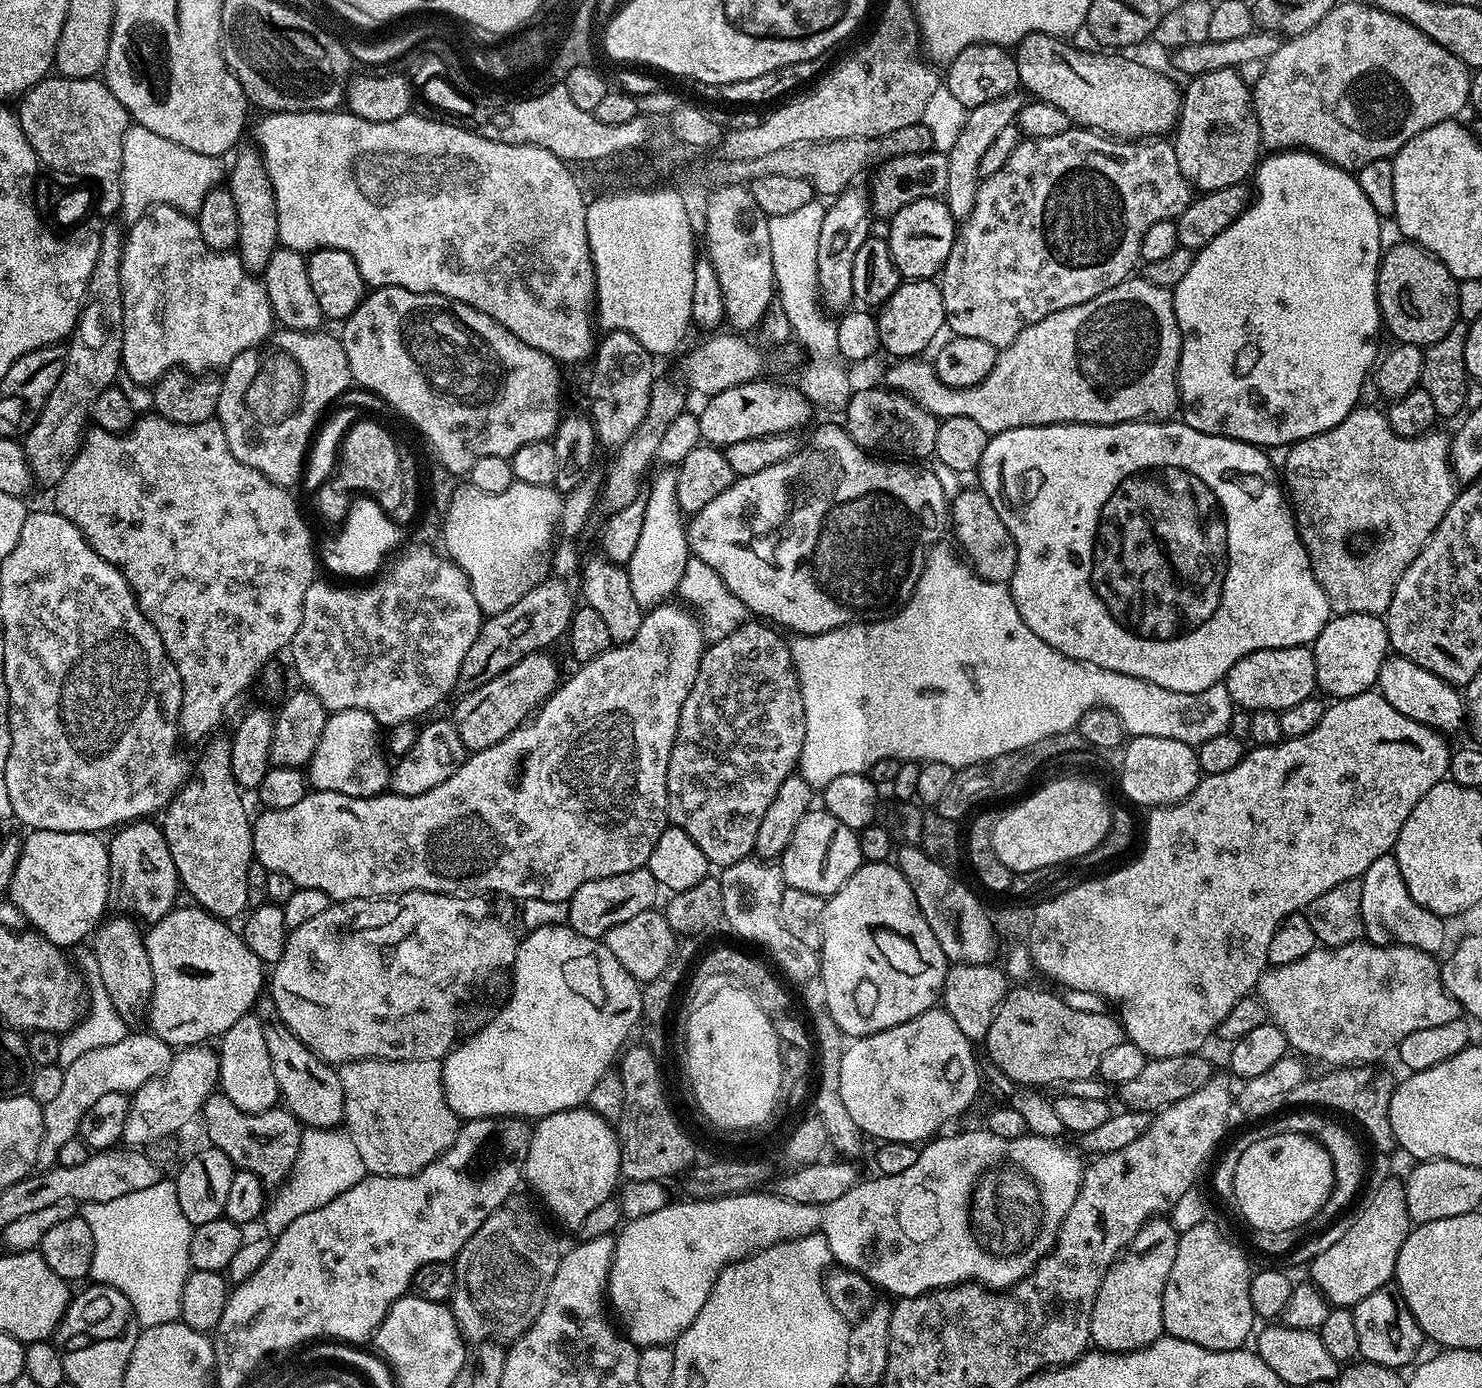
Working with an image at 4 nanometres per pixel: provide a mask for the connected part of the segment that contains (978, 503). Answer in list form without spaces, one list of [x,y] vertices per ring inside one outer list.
[[[961,489],[951,497],[949,503],[950,528],[954,530],[957,542],[962,546],[963,555],[973,572],[992,584],[1006,584],[1012,579],[1014,566],[1017,565],[1017,547],[1013,536],[999,518],[998,512],[991,505],[981,489]]]

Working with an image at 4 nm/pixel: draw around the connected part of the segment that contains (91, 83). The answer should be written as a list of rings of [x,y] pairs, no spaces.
[[[52,74],[36,83],[29,92],[24,93],[19,104],[18,119],[22,126],[22,134],[26,134],[26,142],[30,142],[37,161],[43,167],[45,164],[52,172],[61,172],[64,176],[77,176],[80,179],[77,181],[94,186],[98,193],[101,214],[108,216],[104,218],[115,217],[112,215],[115,212],[117,215],[121,211],[122,142],[126,130],[130,127],[130,117],[122,102],[118,102],[118,98],[114,98],[112,91],[104,85],[103,79],[87,80]]]

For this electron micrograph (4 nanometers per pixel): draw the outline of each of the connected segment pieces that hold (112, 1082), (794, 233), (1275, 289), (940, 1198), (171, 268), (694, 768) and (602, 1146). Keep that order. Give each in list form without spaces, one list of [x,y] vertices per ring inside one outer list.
[[[135,1032],[124,1036],[122,1042],[114,1042],[114,1046],[98,1046],[98,1050],[90,1050],[82,1054],[82,1058],[66,1065],[62,1091],[50,1103],[43,1105],[44,1137],[36,1155],[37,1165],[41,1169],[47,1170],[56,1164],[62,1142],[77,1139],[86,1110],[90,1110],[102,1094],[135,1094],[143,1084],[160,1076],[168,1068],[174,1055],[173,1045],[162,1042],[154,1035],[143,1036]]]
[[[818,200],[802,206],[801,209],[794,210],[793,213],[782,214],[769,217],[770,226],[770,252],[771,261],[774,265],[776,282],[776,298],[781,302],[792,328],[792,336],[801,346],[801,349],[808,354],[809,359],[803,366],[796,387],[803,394],[808,402],[815,407],[827,408],[833,402],[842,398],[847,398],[854,391],[854,384],[851,384],[847,372],[844,370],[845,363],[838,350],[837,326],[825,315],[827,313],[820,307],[819,288],[817,286],[817,252],[819,231],[822,228],[822,218],[824,217],[825,205]]]
[[[1276,150],[1265,155],[1254,169],[1255,180],[1254,199],[1243,214],[1233,224],[1226,226],[1226,230],[1222,230],[1214,242],[1193,255],[1190,270],[1186,270],[1186,278],[1182,278],[1182,282],[1178,282],[1172,292],[1174,314],[1180,327],[1180,361],[1176,385],[1180,391],[1183,423],[1202,434],[1225,436],[1273,450],[1279,444],[1291,446],[1338,426],[1338,422],[1345,420],[1352,409],[1361,403],[1360,391],[1364,388],[1364,379],[1367,376],[1369,379],[1378,360],[1376,335],[1382,332],[1380,307],[1376,301],[1376,275],[1382,255],[1382,218],[1374,206],[1370,206],[1366,194],[1362,194],[1362,186],[1349,169],[1334,166],[1330,161],[1307,150]]]
[[[987,1130],[981,1132],[956,1132],[953,1136],[941,1135],[939,1138],[932,1138],[919,1149],[918,1160],[914,1166],[907,1168],[902,1174],[890,1174],[889,1176],[877,1175],[877,1180],[861,1179],[842,1198],[834,1198],[829,1204],[803,1204],[802,1202],[790,1202],[784,1196],[769,1194],[764,1190],[749,1190],[740,1195],[722,1196],[713,1200],[689,1199],[689,1204],[676,1204],[669,1202],[662,1210],[654,1210],[654,1214],[646,1214],[646,1218],[629,1220],[619,1229],[616,1236],[616,1246],[612,1249],[612,1262],[608,1269],[608,1290],[606,1293],[607,1303],[622,1329],[623,1335],[627,1336],[633,1344],[640,1348],[649,1348],[659,1344],[671,1345],[683,1332],[698,1318],[698,1310],[702,1310],[706,1298],[710,1298],[710,1290],[718,1278],[718,1274],[727,1264],[733,1264],[752,1255],[753,1252],[760,1252],[783,1240],[793,1240],[799,1236],[809,1236],[812,1232],[819,1232],[824,1235],[830,1246],[835,1263],[841,1268],[849,1268],[858,1274],[865,1276],[881,1293],[889,1292],[892,1298],[903,1298],[905,1296],[921,1296],[924,1292],[935,1292],[938,1288],[951,1288],[953,1284],[982,1284],[993,1290],[1011,1288],[1022,1278],[1031,1276],[1037,1264],[1052,1251],[1056,1245],[1056,1239],[1060,1233],[1062,1222],[1074,1206],[1074,1200],[1078,1198],[1080,1183],[1084,1177],[1086,1167],[1081,1153],[1071,1144],[1063,1144],[1065,1141],[1050,1136],[1026,1135],[1018,1138],[1002,1138]]]
[[[156,204],[153,208],[143,212],[138,219],[131,221],[124,241],[120,285],[122,286],[122,302],[124,303],[124,333],[122,334],[120,359],[123,371],[126,376],[128,372],[129,378],[132,379],[131,383],[136,386],[155,385],[157,380],[162,379],[167,372],[173,370],[183,370],[193,374],[208,374],[216,370],[212,368],[223,370],[228,367],[229,362],[238,358],[238,354],[242,354],[251,348],[259,349],[274,331],[274,317],[270,298],[266,294],[263,283],[253,273],[246,270],[246,266],[240,261],[240,257],[235,251],[219,252],[214,250],[202,238],[200,227],[196,225],[195,219],[189,213],[180,212],[169,204]]]
[[[742,622],[730,634],[726,634],[726,638],[713,640],[705,647],[704,656],[700,659],[698,666],[698,674],[694,678],[694,686],[686,694],[686,702],[682,706],[682,714],[668,763],[668,819],[693,839],[694,844],[708,859],[709,865],[720,864],[721,869],[729,868],[734,862],[747,860],[753,855],[762,814],[766,814],[770,802],[774,802],[774,794],[778,794],[778,786],[782,786],[782,782],[786,782],[786,778],[793,775],[794,769],[799,765],[800,751],[804,741],[804,711],[792,667],[792,651],[789,645],[786,642],[784,644],[776,634],[775,627],[764,622],[756,623],[760,624]]]
[[[587,1106],[539,1117],[535,1124],[528,1138],[523,1179],[544,1199],[545,1209],[560,1216],[562,1223],[579,1226],[594,1206],[613,1199],[617,1191],[616,1180],[621,1179],[617,1129]]]

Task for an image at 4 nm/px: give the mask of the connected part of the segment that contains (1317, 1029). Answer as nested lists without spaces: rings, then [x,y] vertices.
[[[1367,942],[1347,944],[1341,948],[1317,946],[1310,954],[1306,954],[1306,958],[1298,958],[1298,962],[1269,967],[1260,977],[1258,999],[1268,1011],[1268,1020],[1276,1024],[1278,1030],[1282,1030],[1282,1034],[1286,1034],[1289,1049],[1295,1050],[1301,1057],[1313,1056],[1316,1060],[1324,1059],[1328,1066],[1372,1066],[1380,1062],[1376,1060],[1382,1059],[1391,1048],[1392,1051],[1399,1049],[1402,1038],[1406,1038],[1406,1034],[1414,1034],[1414,1030],[1427,1030],[1429,1026],[1442,1026],[1445,1022],[1461,1019],[1460,1004],[1444,989],[1441,965],[1432,960],[1435,959],[1429,953],[1417,948],[1407,948],[1401,944],[1391,944],[1389,948]]]

